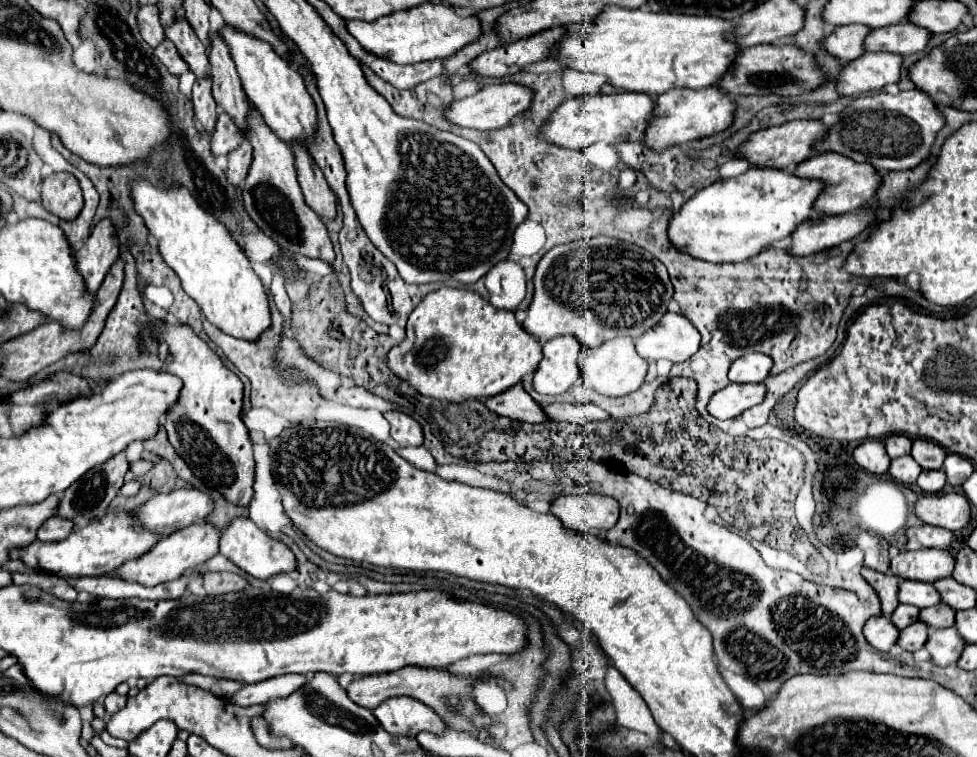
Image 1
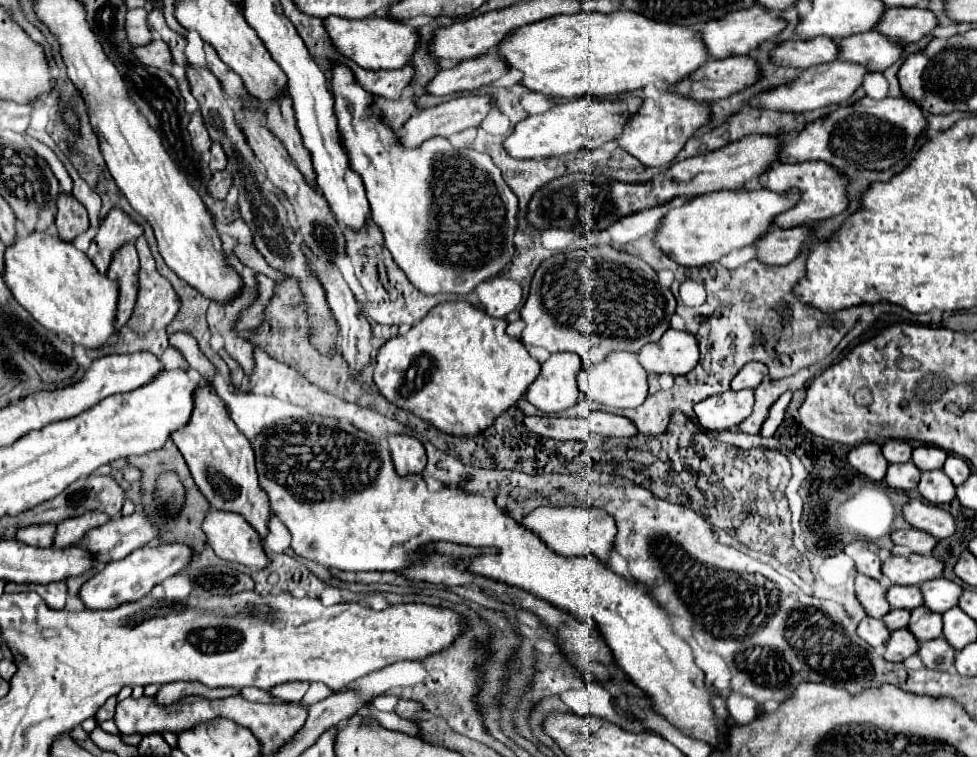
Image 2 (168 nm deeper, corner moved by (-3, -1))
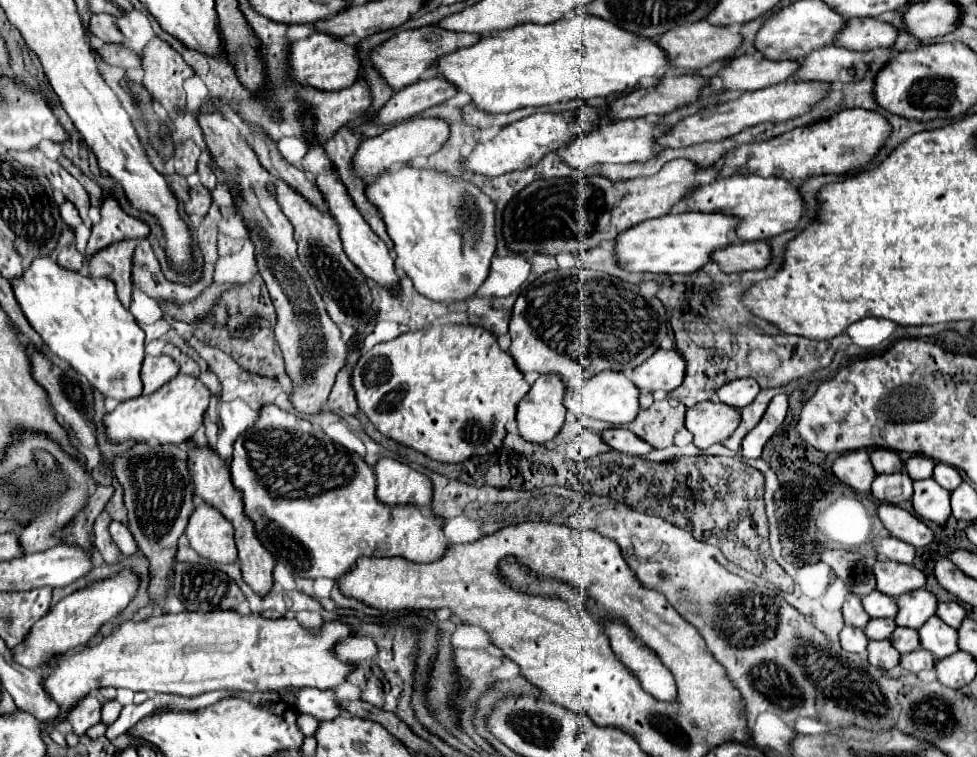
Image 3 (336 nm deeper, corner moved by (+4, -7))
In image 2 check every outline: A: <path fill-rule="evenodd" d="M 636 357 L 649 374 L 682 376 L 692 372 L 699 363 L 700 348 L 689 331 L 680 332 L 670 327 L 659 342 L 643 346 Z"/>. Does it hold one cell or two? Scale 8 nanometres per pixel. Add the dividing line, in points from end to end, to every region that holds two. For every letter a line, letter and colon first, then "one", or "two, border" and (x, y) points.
A: one

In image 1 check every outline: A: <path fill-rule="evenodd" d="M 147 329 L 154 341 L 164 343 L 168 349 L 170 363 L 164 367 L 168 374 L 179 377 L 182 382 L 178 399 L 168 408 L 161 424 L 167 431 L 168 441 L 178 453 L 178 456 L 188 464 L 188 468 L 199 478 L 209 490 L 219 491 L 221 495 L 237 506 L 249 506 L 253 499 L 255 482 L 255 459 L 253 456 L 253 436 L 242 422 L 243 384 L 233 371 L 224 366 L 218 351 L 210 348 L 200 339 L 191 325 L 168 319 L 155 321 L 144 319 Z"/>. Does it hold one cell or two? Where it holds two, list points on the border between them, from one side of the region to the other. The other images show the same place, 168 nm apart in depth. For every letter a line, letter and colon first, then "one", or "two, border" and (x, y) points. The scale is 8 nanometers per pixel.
A: one

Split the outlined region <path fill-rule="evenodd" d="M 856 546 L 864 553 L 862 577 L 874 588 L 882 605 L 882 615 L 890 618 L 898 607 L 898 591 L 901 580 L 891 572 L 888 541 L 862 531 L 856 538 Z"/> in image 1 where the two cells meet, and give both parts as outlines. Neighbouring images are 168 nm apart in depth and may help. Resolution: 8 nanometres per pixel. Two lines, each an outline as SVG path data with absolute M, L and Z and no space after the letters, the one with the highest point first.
M862 531L856 538L856 546L864 553L864 566L869 569L875 569L879 573L891 573L891 567L888 556L888 541L872 535L867 531Z
M863 566L862 577L874 588L882 605L882 615L890 618L892 612L898 607L898 591L901 580L891 573L879 573L875 569Z

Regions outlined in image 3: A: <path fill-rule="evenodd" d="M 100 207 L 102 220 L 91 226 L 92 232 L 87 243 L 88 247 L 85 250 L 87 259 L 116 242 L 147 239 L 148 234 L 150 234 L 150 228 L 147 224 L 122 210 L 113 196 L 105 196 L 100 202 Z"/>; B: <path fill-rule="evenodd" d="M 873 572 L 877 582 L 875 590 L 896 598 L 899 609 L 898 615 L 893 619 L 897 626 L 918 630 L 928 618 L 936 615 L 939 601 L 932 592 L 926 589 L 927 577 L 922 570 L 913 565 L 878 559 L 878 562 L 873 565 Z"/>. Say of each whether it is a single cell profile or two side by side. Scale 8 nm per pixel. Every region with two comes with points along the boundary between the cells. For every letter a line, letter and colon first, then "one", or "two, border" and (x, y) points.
A: one
B: two, border (925, 587), (904, 592), (896, 598)

